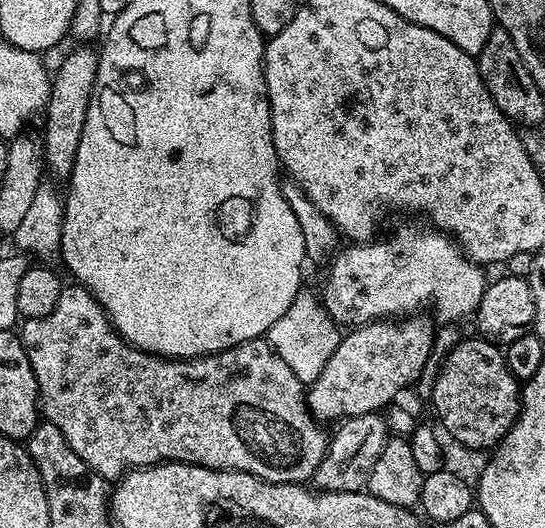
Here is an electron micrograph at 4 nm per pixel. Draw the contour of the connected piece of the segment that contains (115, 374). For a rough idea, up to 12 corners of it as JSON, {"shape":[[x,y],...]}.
{"shape":[[83,285],[19,326],[105,482],[162,461],[298,485],[329,434],[267,340],[169,359]]}

